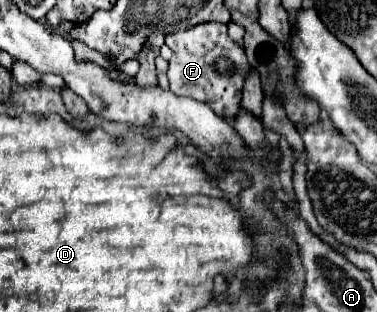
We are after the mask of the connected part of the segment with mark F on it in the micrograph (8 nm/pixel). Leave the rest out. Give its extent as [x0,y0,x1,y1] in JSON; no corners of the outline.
[167,22,247,120]

